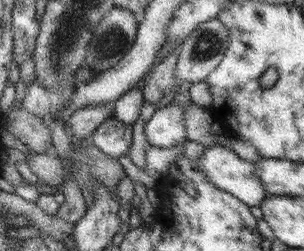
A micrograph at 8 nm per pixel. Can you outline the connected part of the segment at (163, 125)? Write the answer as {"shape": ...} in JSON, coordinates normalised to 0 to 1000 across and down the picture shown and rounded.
{"shape":[[[566,410],[516,434],[480,490],[477,534],[490,582],[546,594],[615,562],[615,494],[595,414]]]}

